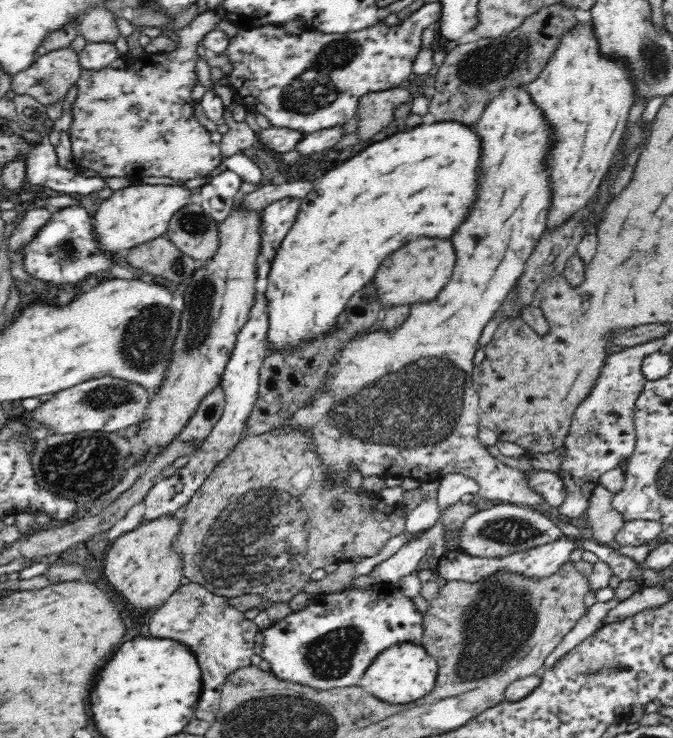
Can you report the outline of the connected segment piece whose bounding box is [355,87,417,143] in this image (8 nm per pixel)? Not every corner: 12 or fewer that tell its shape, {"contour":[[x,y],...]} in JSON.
{"contour":[[393,87],[360,96],[355,117],[359,143],[393,120],[417,95]]}

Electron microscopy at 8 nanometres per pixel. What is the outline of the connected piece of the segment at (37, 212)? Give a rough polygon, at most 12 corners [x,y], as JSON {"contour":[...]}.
{"contour":[[36,207],[7,239],[20,252],[48,223],[56,209]]}

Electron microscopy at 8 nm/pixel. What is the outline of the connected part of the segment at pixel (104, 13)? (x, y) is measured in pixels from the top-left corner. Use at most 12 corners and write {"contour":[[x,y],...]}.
{"contour":[[94,7],[78,20],[88,43],[120,36],[114,12]]}

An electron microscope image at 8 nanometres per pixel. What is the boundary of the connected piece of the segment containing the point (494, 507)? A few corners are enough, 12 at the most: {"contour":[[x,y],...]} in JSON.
{"contour":[[510,502],[465,520],[459,548],[503,557],[565,536],[550,517]]}

